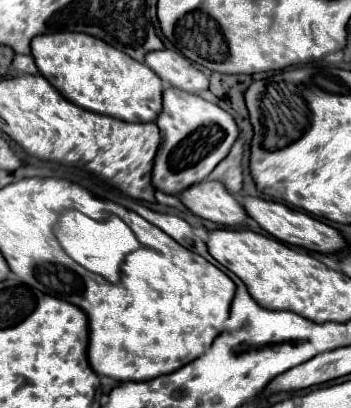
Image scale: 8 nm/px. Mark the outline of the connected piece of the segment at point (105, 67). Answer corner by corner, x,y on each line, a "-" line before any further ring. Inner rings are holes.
80,33
38,35
32,39
32,57
52,87
74,105
132,123
156,121
162,109
162,81
144,63
108,47
104,41

